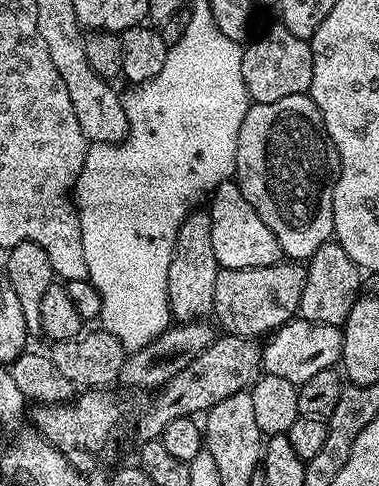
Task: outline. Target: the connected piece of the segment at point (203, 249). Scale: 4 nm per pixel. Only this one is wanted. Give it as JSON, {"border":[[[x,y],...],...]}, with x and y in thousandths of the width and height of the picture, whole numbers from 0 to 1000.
{"border":[[[551,436],[501,438],[475,467],[454,516],[454,541],[443,549],[449,650],[462,663],[528,660],[562,646],[578,551],[570,516],[559,516],[559,451]]]}

